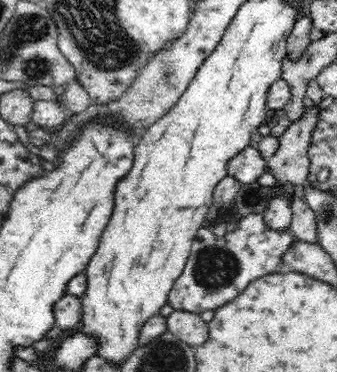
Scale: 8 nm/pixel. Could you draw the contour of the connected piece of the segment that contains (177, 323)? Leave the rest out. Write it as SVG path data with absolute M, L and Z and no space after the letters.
M174 310L167 316L167 330L193 348L208 340L207 322L192 312Z

